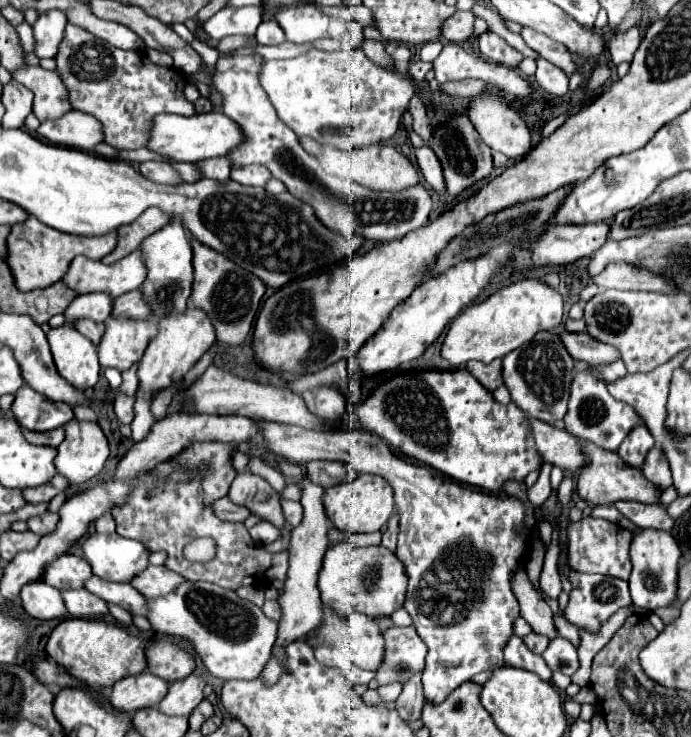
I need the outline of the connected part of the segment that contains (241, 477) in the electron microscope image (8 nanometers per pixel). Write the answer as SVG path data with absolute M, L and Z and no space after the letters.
M238 473L228 491L228 499L236 505L248 507L252 515L272 523L276 529L288 527L280 505L280 493L274 491L270 483L258 475Z

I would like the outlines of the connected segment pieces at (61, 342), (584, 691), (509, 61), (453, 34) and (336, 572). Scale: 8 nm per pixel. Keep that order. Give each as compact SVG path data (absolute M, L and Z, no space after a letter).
M62 325L48 331L48 343L54 355L56 369L66 381L78 389L90 389L100 377L96 345L78 333L72 325Z
M590 685L582 687L582 689L580 689L580 693L578 693L578 695L574 695L574 697L570 697L570 699L572 699L572 701L576 701L576 703L590 703L590 705L596 705L596 701L598 701Z
M486 31L478 37L478 47L486 59L506 67L518 67L518 63L522 61L522 55L492 31Z
M456 11L442 25L442 39L450 43L464 43L472 35L474 13L472 11Z
M348 543L330 545L318 577L318 589L322 593L324 605L340 615L366 613L376 619L380 615L392 615L404 605L406 597L406 573L402 561L394 551L374 545L374 547L354 547Z

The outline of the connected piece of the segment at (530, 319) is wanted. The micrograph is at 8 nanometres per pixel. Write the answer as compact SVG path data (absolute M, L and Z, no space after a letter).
M520 279L490 295L486 301L466 307L450 325L442 357L450 361L452 369L460 369L466 361L476 359L480 363L490 363L496 357L504 357L512 349L530 341L538 331L554 329L562 323L564 303L562 295L552 289L542 279Z

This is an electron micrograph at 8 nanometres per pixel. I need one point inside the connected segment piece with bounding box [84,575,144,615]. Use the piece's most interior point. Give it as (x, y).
(122, 594)

